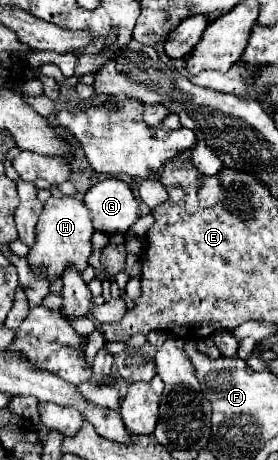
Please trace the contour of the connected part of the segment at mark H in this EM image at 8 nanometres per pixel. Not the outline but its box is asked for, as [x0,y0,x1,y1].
[27,198,95,280]

